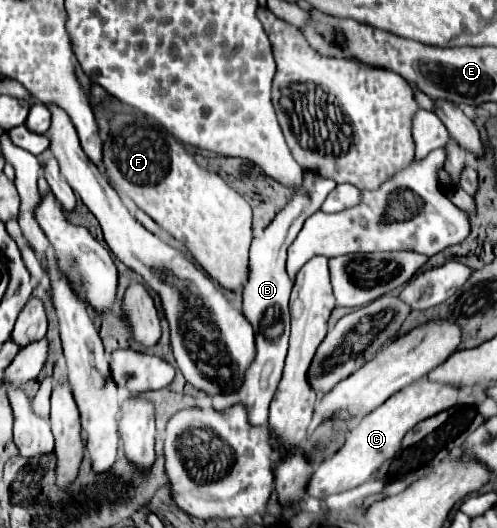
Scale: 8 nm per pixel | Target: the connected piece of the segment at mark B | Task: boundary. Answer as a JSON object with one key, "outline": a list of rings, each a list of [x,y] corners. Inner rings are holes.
{"outline":[[[303,171],[303,187],[293,189],[287,205],[275,215],[271,225],[263,231],[261,237],[255,237],[249,249],[249,275],[243,289],[243,315],[251,321],[255,329],[255,345],[257,345],[257,357],[255,365],[247,371],[247,381],[243,383],[243,389],[239,393],[231,395],[219,395],[213,397],[213,409],[229,409],[233,405],[243,405],[247,409],[247,419],[251,425],[265,425],[267,413],[269,413],[269,401],[281,381],[283,373],[283,361],[287,355],[287,341],[289,341],[289,293],[291,293],[291,281],[285,271],[287,261],[287,247],[297,237],[299,229],[303,227],[303,221],[319,211],[325,197],[335,189],[335,181],[321,177],[313,171]]]}

